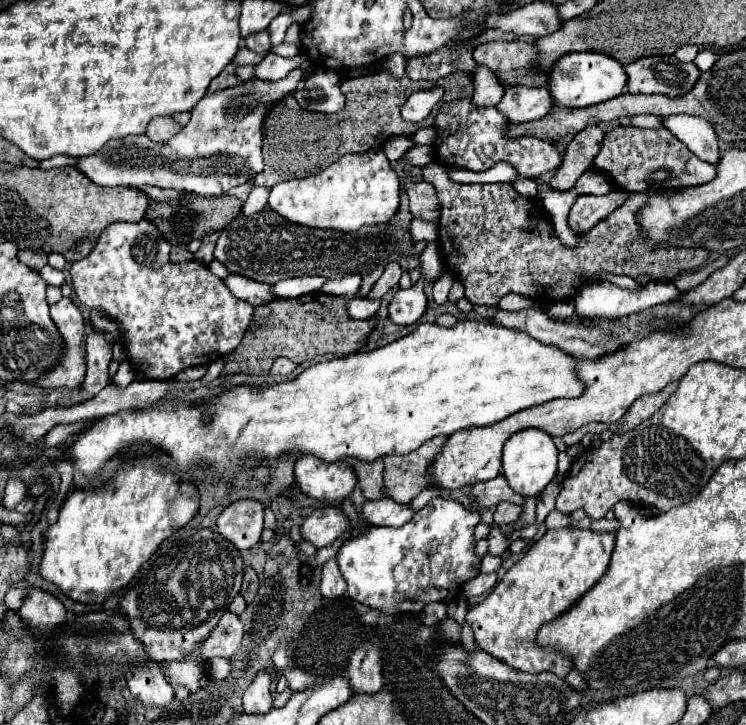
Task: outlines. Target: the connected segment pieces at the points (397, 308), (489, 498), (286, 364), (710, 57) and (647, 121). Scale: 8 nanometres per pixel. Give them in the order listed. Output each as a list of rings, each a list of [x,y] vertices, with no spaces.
[[[413,285],[411,289],[399,289],[389,305],[389,317],[397,325],[413,325],[425,313],[427,297],[421,285]]]
[[[503,475],[491,479],[491,481],[475,483],[475,485],[471,485],[467,491],[469,491],[469,495],[475,499],[475,503],[477,503],[479,509],[493,507],[493,505],[497,505],[497,503],[501,503],[501,501],[511,501],[511,503],[515,503],[515,505],[523,505],[523,503],[525,503],[523,495],[515,493],[515,491],[507,485],[507,481],[505,481]]]
[[[277,359],[273,363],[273,367],[271,367],[271,375],[289,375],[289,373],[295,371],[295,367],[297,365],[293,361],[289,361],[289,359]]]
[[[701,49],[699,51],[699,55],[697,55],[697,59],[693,61],[701,71],[709,71],[711,67],[713,67],[713,63],[717,61],[717,55],[713,53],[713,51],[709,51],[709,49]]]
[[[637,115],[637,117],[631,117],[629,125],[633,125],[633,127],[661,127],[661,121],[659,121],[659,117],[653,117],[653,115]]]

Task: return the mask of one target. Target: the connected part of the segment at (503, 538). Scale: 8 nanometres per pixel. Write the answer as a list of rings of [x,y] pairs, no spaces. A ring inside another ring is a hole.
[[[493,527],[489,533],[489,553],[491,555],[503,555],[509,549],[509,539],[501,527]]]

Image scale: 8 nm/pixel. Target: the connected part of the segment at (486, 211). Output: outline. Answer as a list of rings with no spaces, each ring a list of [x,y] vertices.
[[[427,163],[421,169],[421,179],[429,181],[437,187],[437,197],[441,203],[441,217],[439,217],[439,253],[441,259],[451,271],[461,279],[465,285],[465,297],[473,305],[497,305],[499,299],[507,293],[519,293],[531,299],[541,299],[545,303],[555,301],[569,301],[573,295],[577,295],[581,283],[585,281],[583,275],[595,275],[599,271],[609,271],[615,275],[651,275],[653,279],[671,281],[677,273],[697,269],[707,259],[707,249],[665,249],[659,247],[657,251],[649,251],[645,247],[643,237],[639,235],[639,227],[635,223],[635,211],[641,207],[647,197],[647,193],[629,193],[627,205],[619,207],[613,215],[609,215],[603,223],[595,225],[587,235],[579,237],[579,247],[569,249],[561,245],[561,241],[555,237],[553,221],[547,215],[547,211],[539,211],[535,207],[533,199],[521,197],[509,183],[471,183],[461,185],[447,177],[447,171],[439,167],[437,163]]]

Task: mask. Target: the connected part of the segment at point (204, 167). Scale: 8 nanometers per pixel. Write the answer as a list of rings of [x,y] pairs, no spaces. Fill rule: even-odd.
[[[295,69],[279,81],[263,81],[253,77],[219,93],[207,93],[197,103],[195,111],[191,111],[191,121],[187,123],[187,127],[171,141],[153,143],[151,139],[147,139],[147,135],[113,139],[97,153],[79,157],[75,167],[93,183],[103,187],[155,185],[205,197],[223,195],[229,189],[251,181],[257,173],[263,171],[263,121],[271,107],[297,91],[297,85],[303,77],[305,73],[301,69]]]

